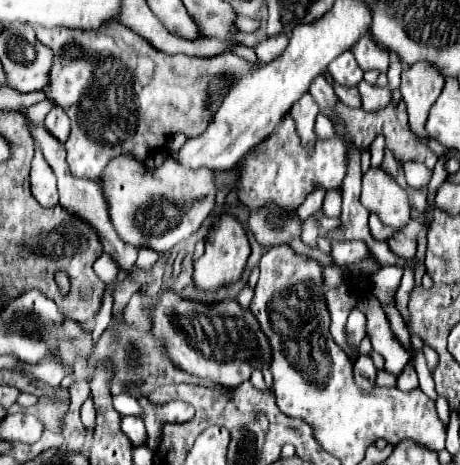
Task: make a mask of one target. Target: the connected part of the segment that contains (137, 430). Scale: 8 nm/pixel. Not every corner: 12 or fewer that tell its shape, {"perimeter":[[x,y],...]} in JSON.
{"perimeter":[[123,417],[121,427],[133,445],[147,441],[147,429],[139,417]]}

